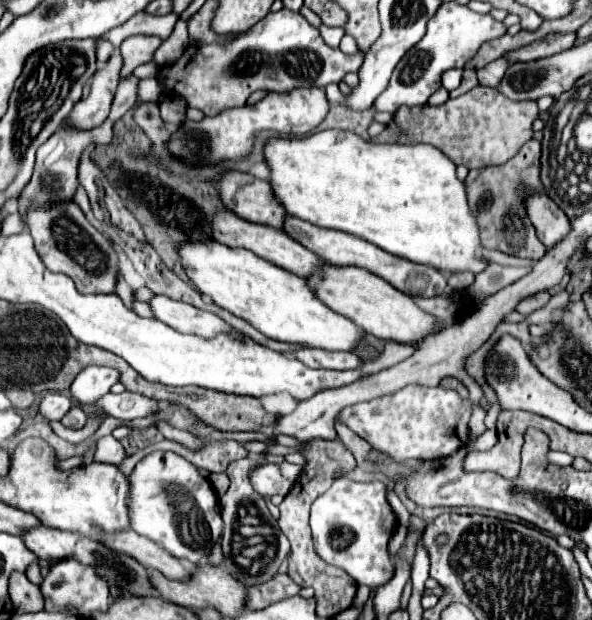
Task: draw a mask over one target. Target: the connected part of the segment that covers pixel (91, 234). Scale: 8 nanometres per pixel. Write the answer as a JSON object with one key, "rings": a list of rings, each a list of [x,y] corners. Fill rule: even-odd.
{"rings":[[[73,200],[31,204],[27,212],[27,228],[35,240],[35,250],[51,272],[67,274],[75,280],[79,292],[111,294],[117,282],[117,254],[109,248],[105,238],[85,218]]]}

